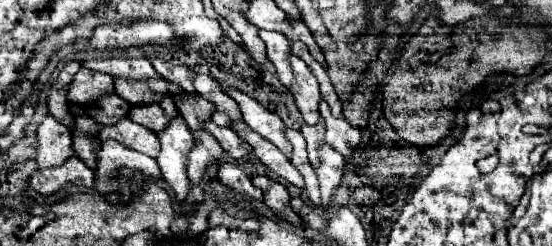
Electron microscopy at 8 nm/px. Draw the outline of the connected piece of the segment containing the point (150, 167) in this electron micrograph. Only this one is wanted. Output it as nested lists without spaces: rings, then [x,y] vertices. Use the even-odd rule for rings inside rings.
[[[108,141],[102,145],[102,149],[98,153],[98,169],[96,169],[96,183],[98,183],[98,191],[102,195],[118,193],[120,187],[116,183],[116,177],[118,177],[118,169],[122,169],[122,167],[140,171],[146,177],[162,179],[160,167],[152,157],[132,151],[128,147],[122,147],[116,141]]]

